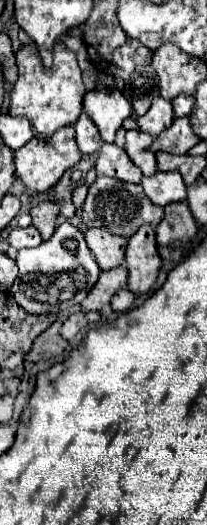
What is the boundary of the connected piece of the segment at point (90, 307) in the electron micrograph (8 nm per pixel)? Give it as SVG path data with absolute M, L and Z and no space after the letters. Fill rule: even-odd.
M123 265L115 267L115 269L109 269L109 271L101 271L97 283L89 291L89 295L83 299L81 311L83 313L99 311L123 287L127 287L127 269Z

